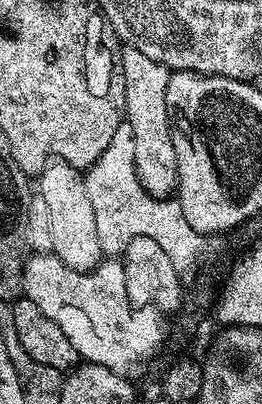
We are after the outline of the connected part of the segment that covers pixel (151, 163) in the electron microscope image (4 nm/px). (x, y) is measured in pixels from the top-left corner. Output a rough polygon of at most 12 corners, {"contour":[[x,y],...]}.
{"contour":[[121,50],[124,114],[140,184],[156,199],[178,187],[170,72]]}

